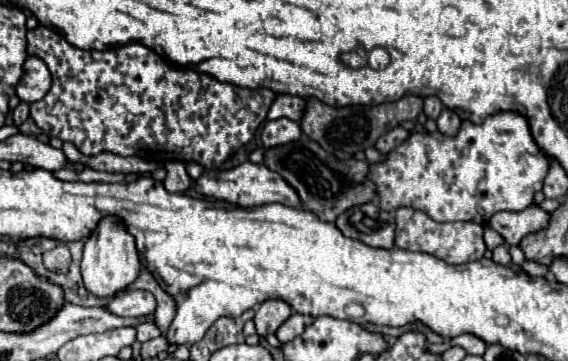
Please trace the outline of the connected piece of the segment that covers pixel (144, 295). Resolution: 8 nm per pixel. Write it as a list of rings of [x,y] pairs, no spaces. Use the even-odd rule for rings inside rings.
[[[133,289],[113,297],[107,309],[119,317],[141,317],[141,315],[153,315],[157,309],[157,301],[153,293]]]

